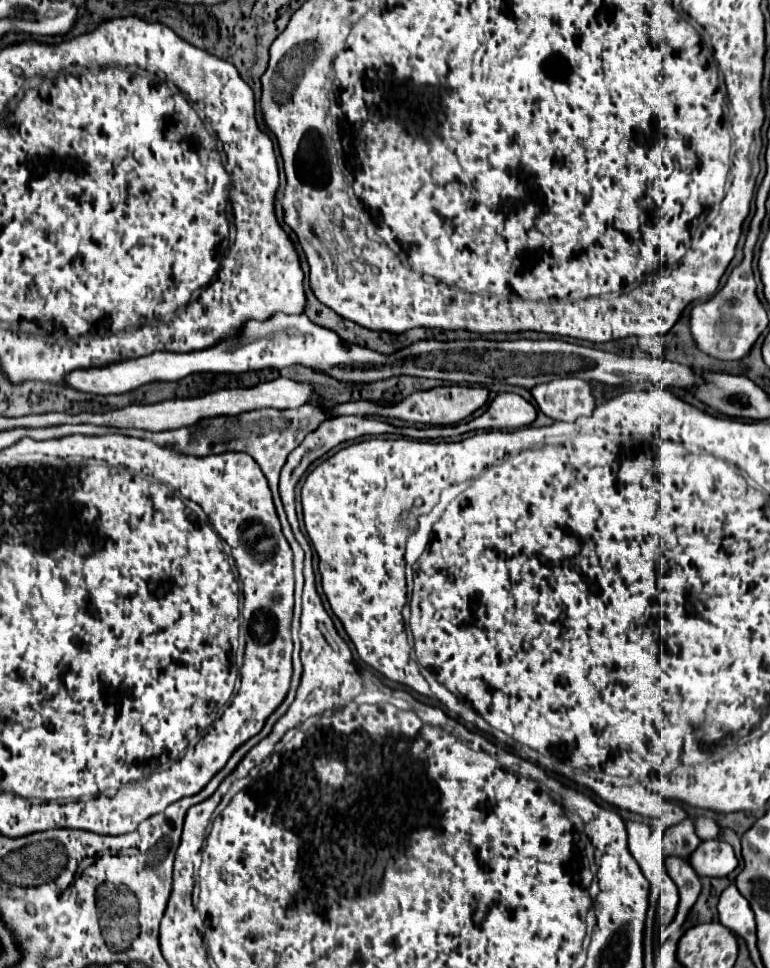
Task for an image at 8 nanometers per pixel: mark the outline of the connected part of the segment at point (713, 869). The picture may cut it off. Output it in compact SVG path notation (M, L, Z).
M712 839L698 845L698 849L690 855L690 865L700 877L726 877L736 869L738 859L726 841Z

